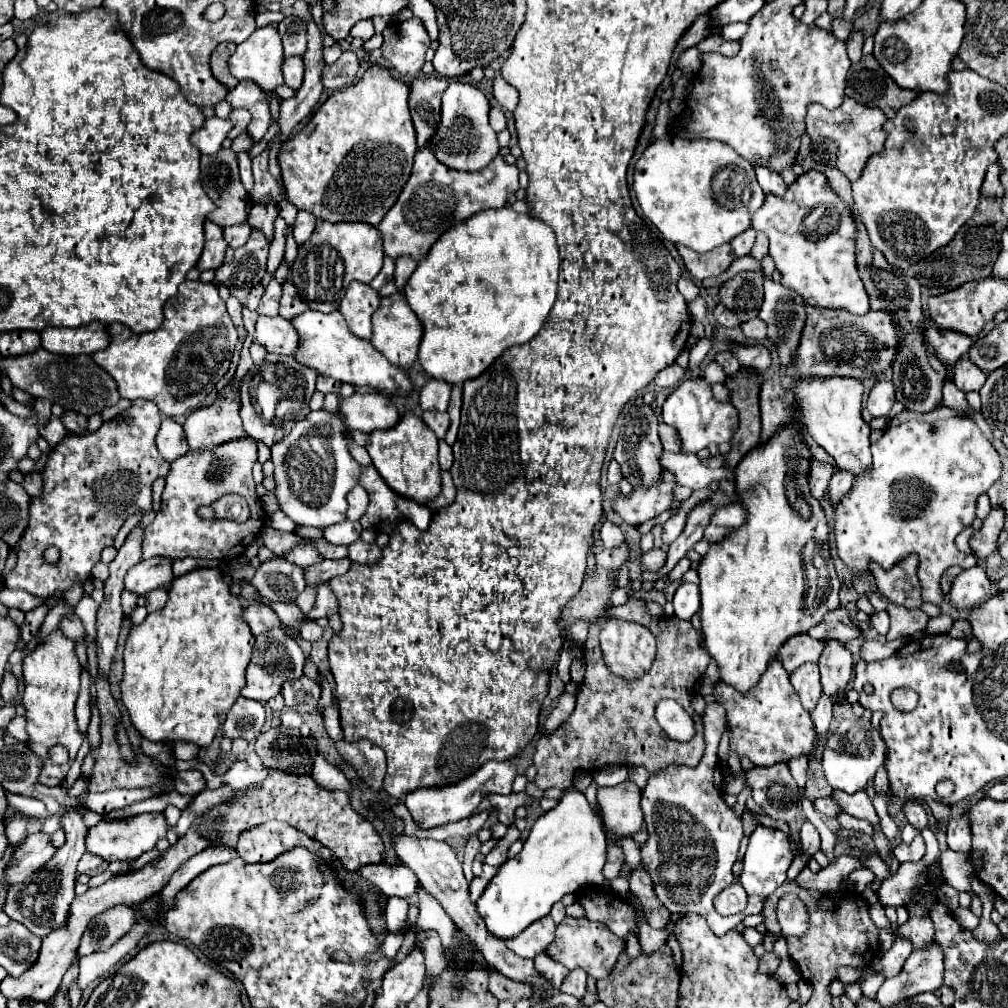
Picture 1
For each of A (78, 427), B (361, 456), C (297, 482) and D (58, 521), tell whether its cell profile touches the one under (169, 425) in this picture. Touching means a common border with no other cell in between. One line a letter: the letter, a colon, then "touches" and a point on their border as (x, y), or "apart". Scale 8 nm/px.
A: apart
B: apart
C: apart
D: touches (156, 444)

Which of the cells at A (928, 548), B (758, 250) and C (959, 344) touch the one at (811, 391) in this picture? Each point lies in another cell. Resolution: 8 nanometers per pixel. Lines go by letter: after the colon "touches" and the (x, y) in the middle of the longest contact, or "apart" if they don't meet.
A: touches (870, 465)
B: apart
C: apart

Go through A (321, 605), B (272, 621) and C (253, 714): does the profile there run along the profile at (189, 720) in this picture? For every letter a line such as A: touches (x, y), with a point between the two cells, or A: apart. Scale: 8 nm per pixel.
A: apart
B: touches (247, 624)
C: touches (229, 710)

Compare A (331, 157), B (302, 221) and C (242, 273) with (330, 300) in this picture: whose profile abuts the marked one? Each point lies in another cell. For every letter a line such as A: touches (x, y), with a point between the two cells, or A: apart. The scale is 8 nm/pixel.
A: touches (347, 221)
B: touches (310, 235)
C: apart

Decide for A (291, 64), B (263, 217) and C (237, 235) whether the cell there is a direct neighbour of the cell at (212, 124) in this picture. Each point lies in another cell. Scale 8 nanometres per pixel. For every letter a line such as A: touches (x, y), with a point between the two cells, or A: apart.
A: apart
B: apart
C: apart

